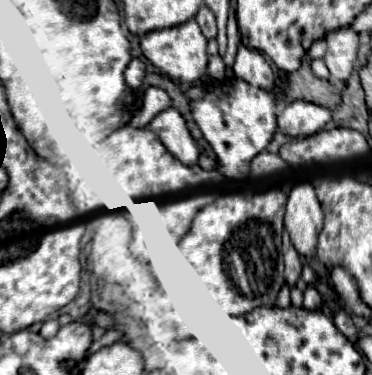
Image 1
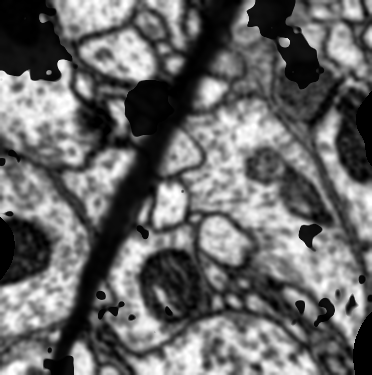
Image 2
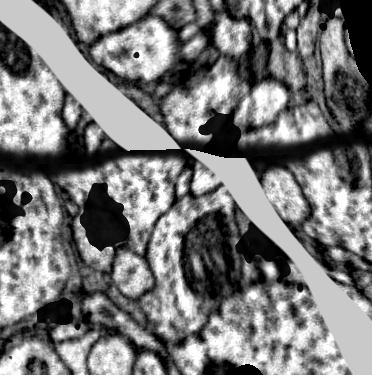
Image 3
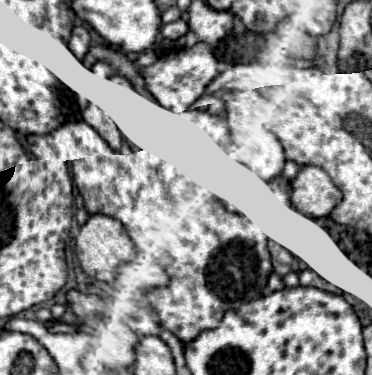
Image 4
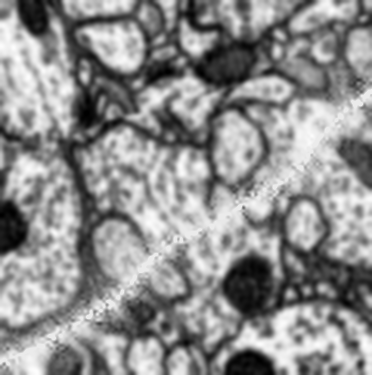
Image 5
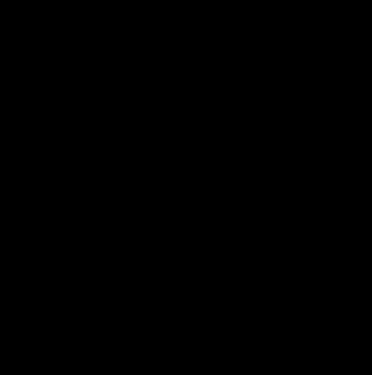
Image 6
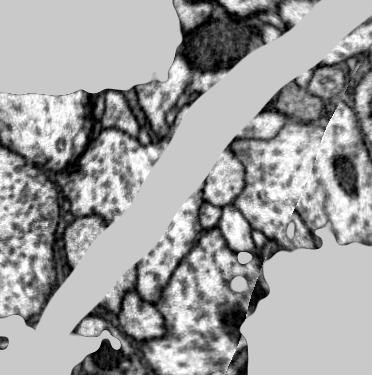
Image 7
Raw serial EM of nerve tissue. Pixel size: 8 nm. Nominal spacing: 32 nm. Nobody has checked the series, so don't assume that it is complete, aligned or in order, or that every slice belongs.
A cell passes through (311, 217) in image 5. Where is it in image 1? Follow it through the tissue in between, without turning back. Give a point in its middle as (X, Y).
(304, 223)

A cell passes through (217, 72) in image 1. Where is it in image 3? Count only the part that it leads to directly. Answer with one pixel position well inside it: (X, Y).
(191, 50)

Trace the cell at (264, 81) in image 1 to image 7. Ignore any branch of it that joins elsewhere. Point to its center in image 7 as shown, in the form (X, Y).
(191, 15)

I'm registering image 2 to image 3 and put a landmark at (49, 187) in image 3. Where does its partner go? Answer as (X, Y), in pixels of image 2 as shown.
(85, 232)

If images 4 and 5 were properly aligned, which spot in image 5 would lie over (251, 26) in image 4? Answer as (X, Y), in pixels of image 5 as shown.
(239, 41)

